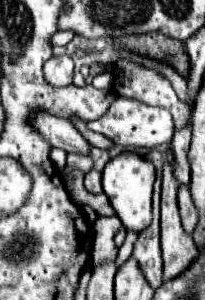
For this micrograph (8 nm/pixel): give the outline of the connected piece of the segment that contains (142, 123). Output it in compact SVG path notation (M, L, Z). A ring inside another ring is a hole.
M123 96L117 97L104 116L100 116L98 120L88 122L90 130L100 132L106 138L110 138L114 144L122 144L122 146L154 148L154 146L170 142L170 134L174 134L174 120L172 120L172 114L166 108L135 105L134 100L124 98Z

